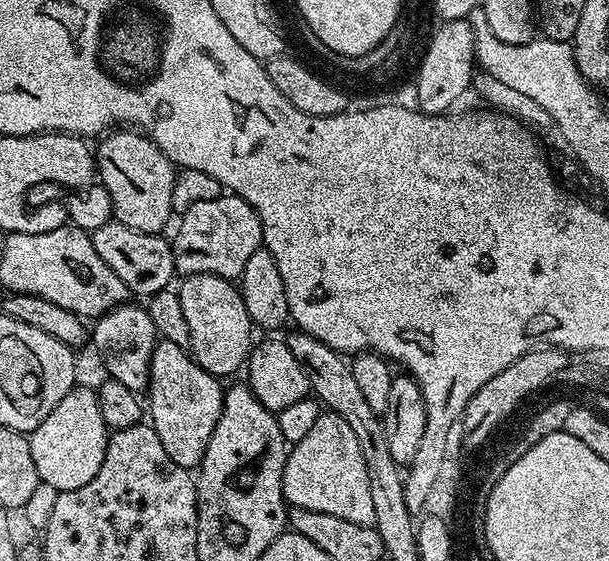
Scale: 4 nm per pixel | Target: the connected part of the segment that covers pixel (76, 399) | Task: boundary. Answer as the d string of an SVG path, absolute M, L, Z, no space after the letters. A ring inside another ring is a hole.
M95 387L70 389L66 398L62 398L62 402L58 402L58 406L54 406L54 410L50 410L50 414L46 414L46 418L42 418L40 425L28 436L40 483L54 486L58 493L86 486L86 482L98 474L102 458L106 458L110 430L102 420L102 406L98 406L96 393Z

